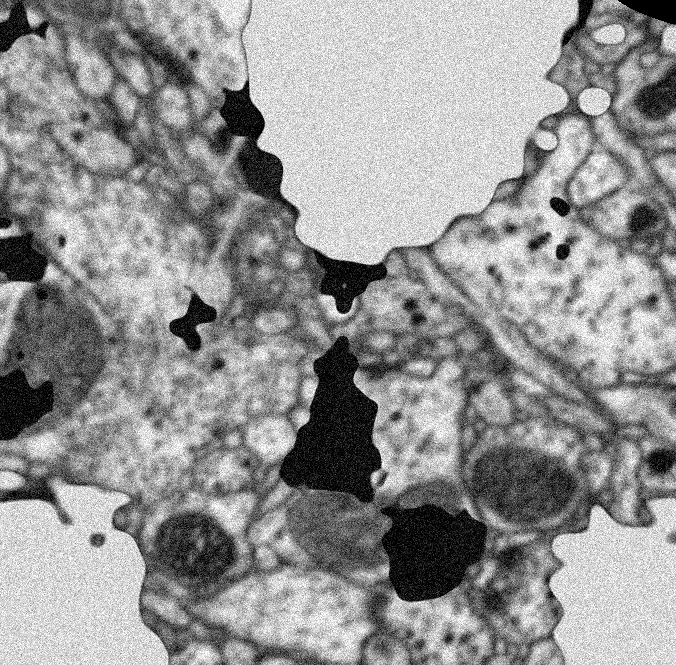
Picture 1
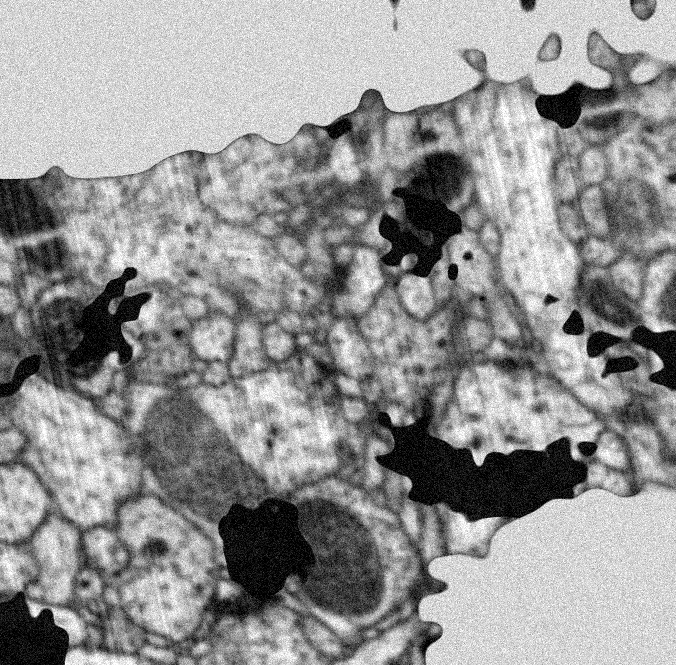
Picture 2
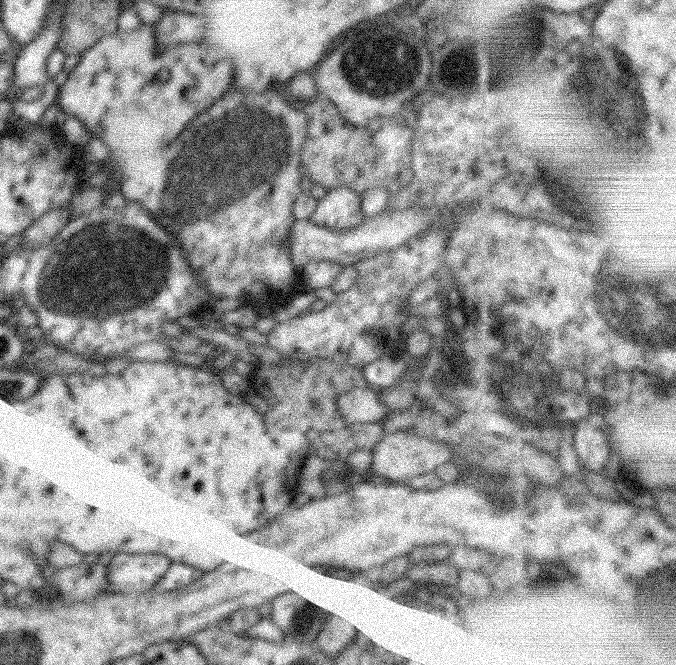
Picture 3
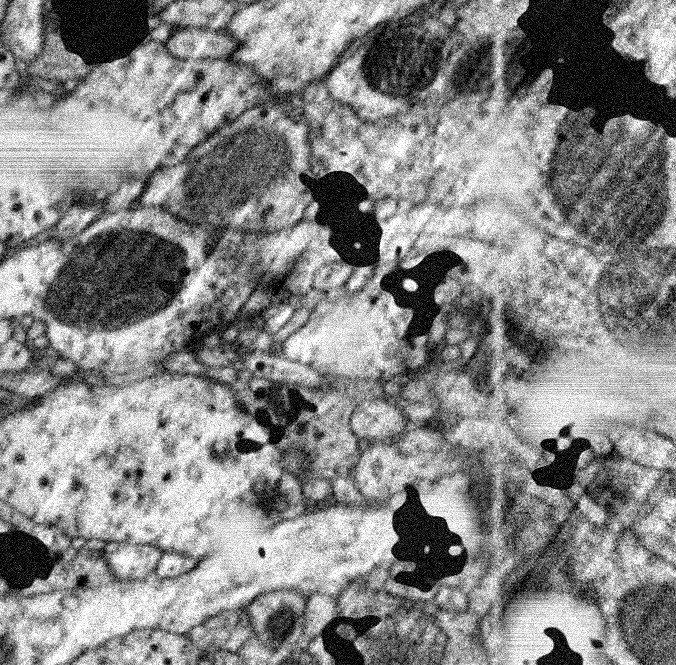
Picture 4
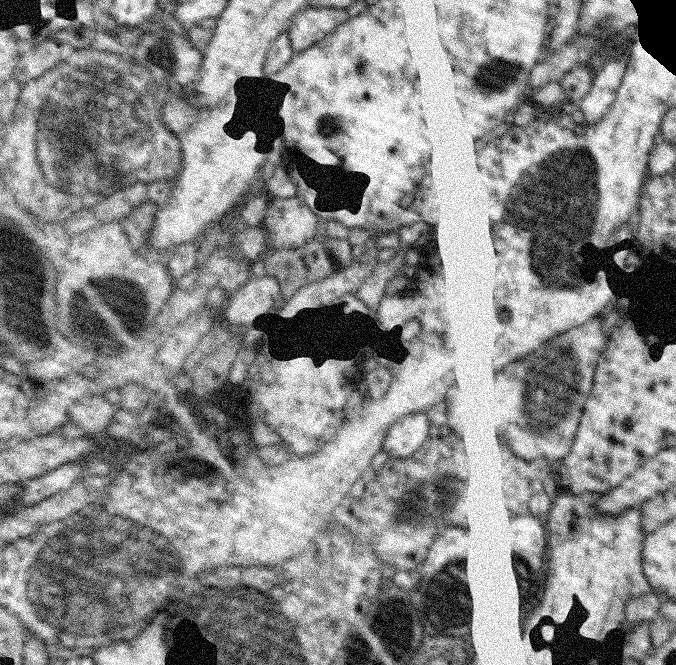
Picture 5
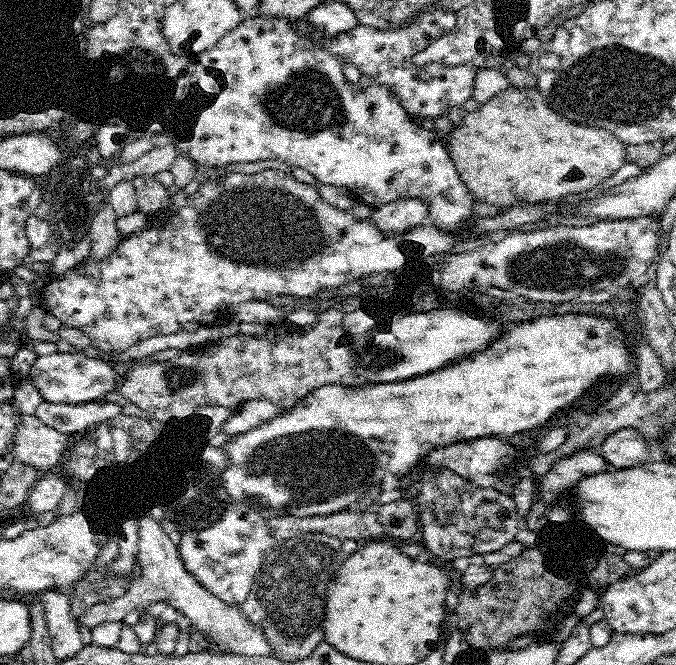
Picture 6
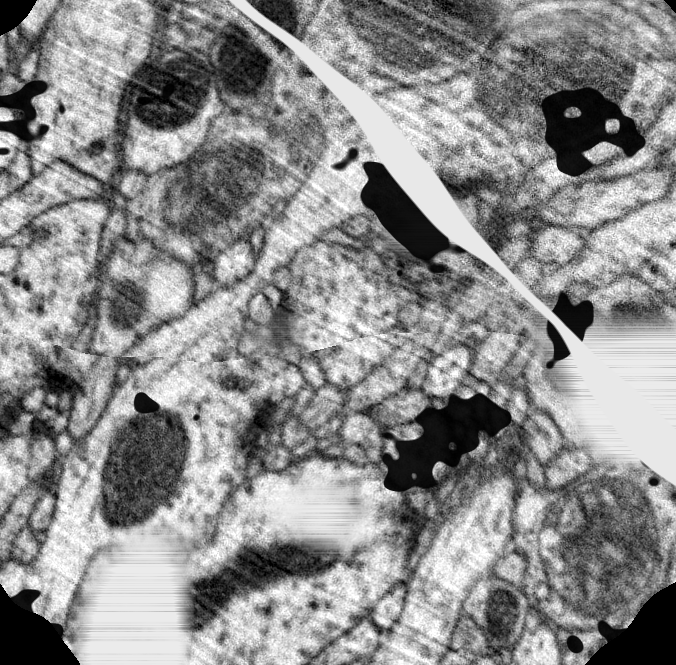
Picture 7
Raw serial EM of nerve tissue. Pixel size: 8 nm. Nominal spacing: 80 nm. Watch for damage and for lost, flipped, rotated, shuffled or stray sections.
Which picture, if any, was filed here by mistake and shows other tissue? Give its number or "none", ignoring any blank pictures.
6

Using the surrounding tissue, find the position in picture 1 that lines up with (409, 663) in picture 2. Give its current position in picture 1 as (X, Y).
(655, 489)

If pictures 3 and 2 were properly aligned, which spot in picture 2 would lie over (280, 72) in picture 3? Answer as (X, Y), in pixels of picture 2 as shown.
(108, 433)

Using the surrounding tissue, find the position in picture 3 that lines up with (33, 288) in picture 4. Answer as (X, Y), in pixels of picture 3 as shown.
(20, 280)

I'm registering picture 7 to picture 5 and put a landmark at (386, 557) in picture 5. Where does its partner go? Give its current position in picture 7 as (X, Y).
(250, 128)

